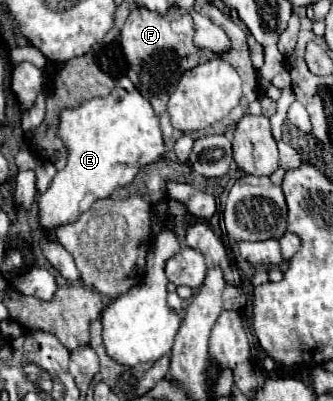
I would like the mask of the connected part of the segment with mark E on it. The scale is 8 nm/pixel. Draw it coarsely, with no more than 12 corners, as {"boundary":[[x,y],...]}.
{"boundary":[[115,88],[59,112],[69,162],[39,196],[49,232],[165,156],[159,116]]}

